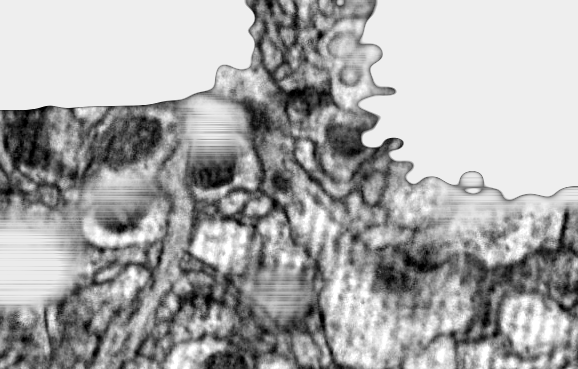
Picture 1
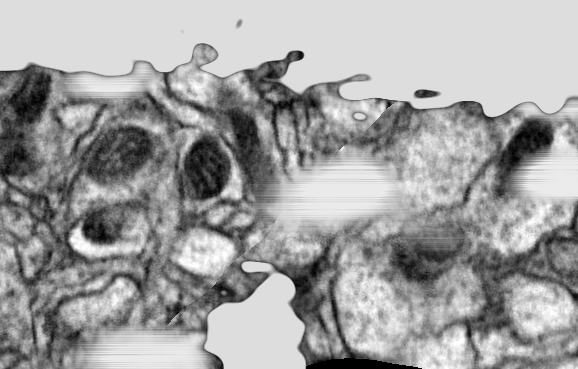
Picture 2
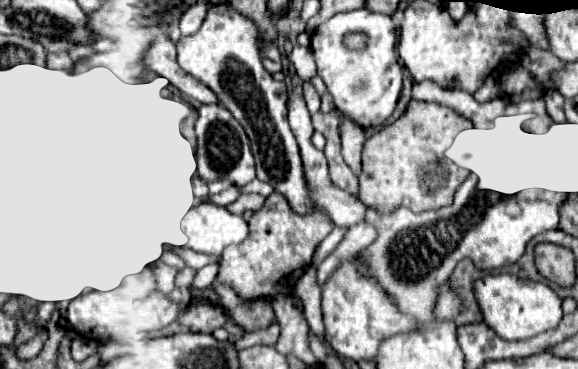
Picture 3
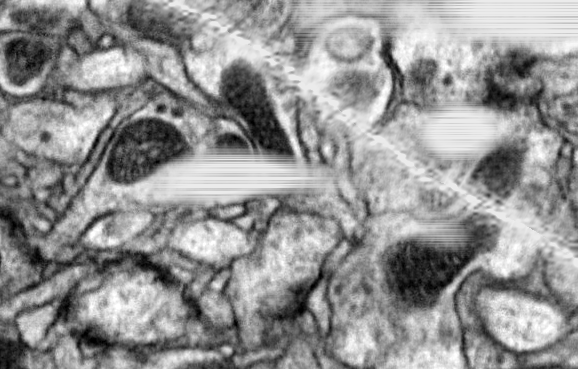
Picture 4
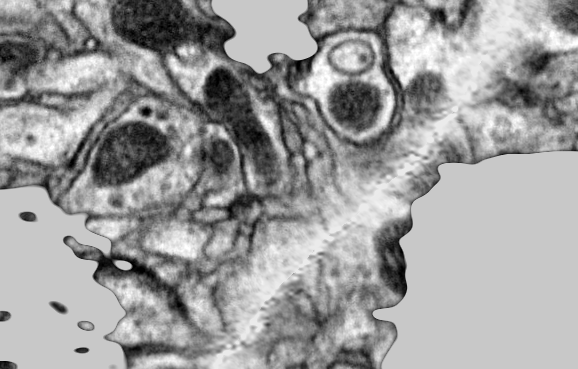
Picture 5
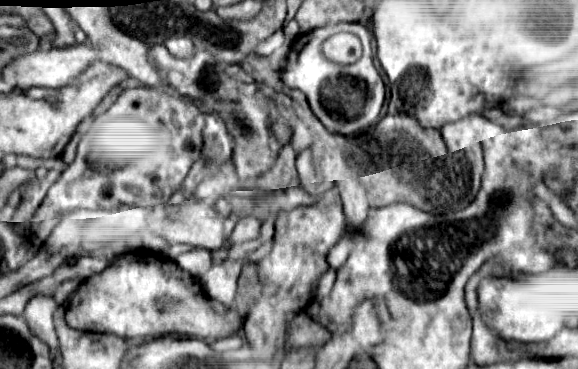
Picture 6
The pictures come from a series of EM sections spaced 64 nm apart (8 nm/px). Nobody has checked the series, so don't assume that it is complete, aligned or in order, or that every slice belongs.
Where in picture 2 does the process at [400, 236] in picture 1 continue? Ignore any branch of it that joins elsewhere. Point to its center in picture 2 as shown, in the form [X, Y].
[382, 227]

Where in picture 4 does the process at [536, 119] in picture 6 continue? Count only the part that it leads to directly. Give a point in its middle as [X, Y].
[565, 109]

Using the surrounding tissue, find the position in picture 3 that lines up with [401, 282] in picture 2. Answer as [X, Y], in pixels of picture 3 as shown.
[389, 286]

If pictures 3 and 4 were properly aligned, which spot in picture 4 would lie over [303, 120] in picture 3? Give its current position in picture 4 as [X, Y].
[312, 132]

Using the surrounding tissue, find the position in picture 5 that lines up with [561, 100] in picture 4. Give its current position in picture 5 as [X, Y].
[576, 97]

